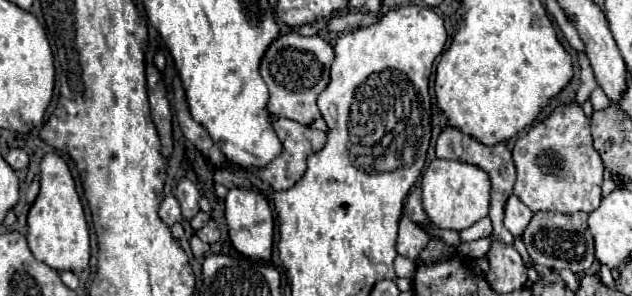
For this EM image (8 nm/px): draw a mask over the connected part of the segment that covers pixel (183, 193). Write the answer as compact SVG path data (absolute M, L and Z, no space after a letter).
M183 178L177 184L175 198L181 204L181 212L183 212L185 220L191 220L199 212L199 204L197 204L199 202L199 190L197 190L197 186L189 178Z

